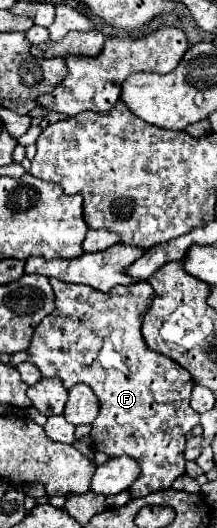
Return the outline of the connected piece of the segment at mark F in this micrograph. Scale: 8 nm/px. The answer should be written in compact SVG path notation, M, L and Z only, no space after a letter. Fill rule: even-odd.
M55 277L49 279L55 291L57 309L47 315L35 329L31 345L27 349L29 363L33 363L43 377L59 377L66 389L78 383L85 383L99 397L101 411L91 423L93 449L103 451L109 457L129 455L139 461L141 477L131 485L133 497L145 497L153 491L169 489L171 483L185 473L185 435L199 425L199 413L191 409L189 399L195 387L191 375L173 359L151 351L141 335L143 315L153 299L153 287L149 283L133 283L127 287L113 287L111 291L95 291L87 285L69 285Z

